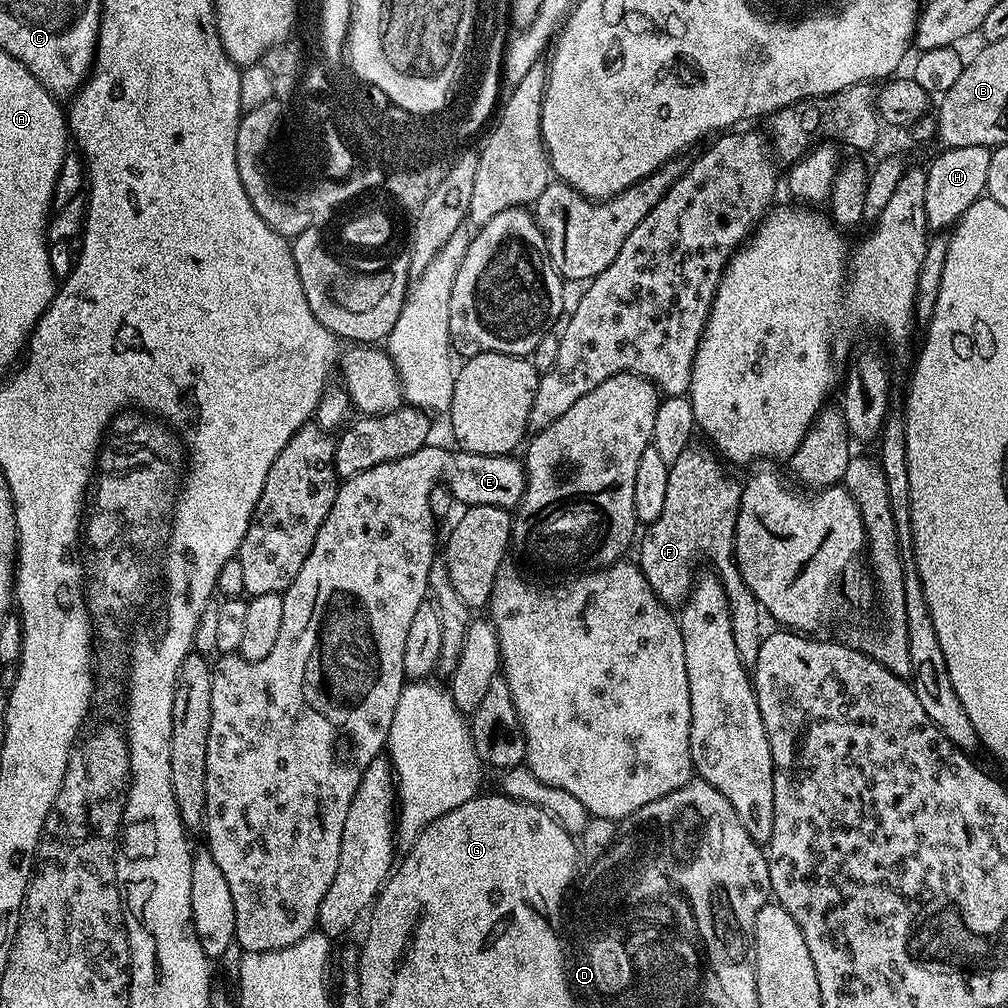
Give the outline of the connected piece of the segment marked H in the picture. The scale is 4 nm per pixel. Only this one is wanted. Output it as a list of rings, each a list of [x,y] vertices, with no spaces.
[[[962,146],[949,148],[941,153],[926,168],[926,222],[932,230],[951,229],[964,212],[970,210],[985,195],[990,178],[992,149]]]

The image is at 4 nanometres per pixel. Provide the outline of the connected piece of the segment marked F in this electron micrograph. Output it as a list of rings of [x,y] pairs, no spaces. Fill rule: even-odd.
[[[689,443],[678,458],[668,466],[668,477],[666,478],[666,502],[662,506],[662,514],[653,524],[647,525],[644,541],[640,544],[640,573],[650,582],[656,599],[665,606],[676,606],[681,603],[683,597],[692,590],[694,583],[694,571],[692,567],[696,564],[696,555],[712,548],[720,540],[720,531],[724,528],[724,536],[728,542],[736,539],[736,519],[740,513],[741,485],[735,484],[728,476],[720,473],[721,461],[717,453],[711,447]]]

